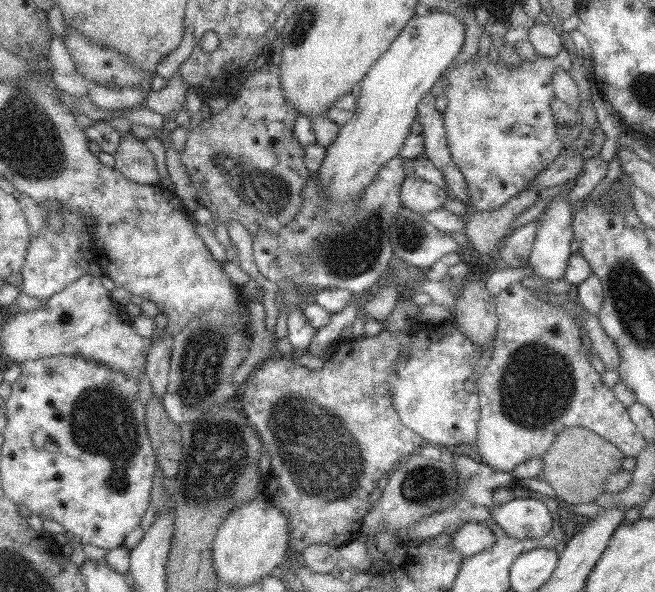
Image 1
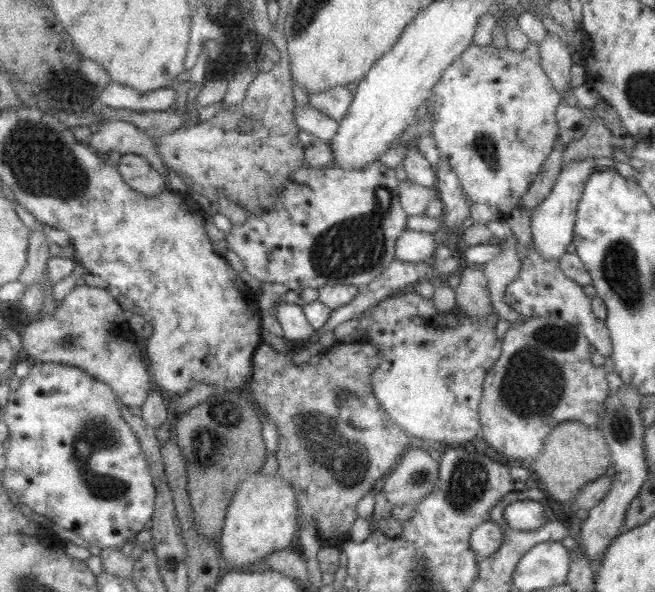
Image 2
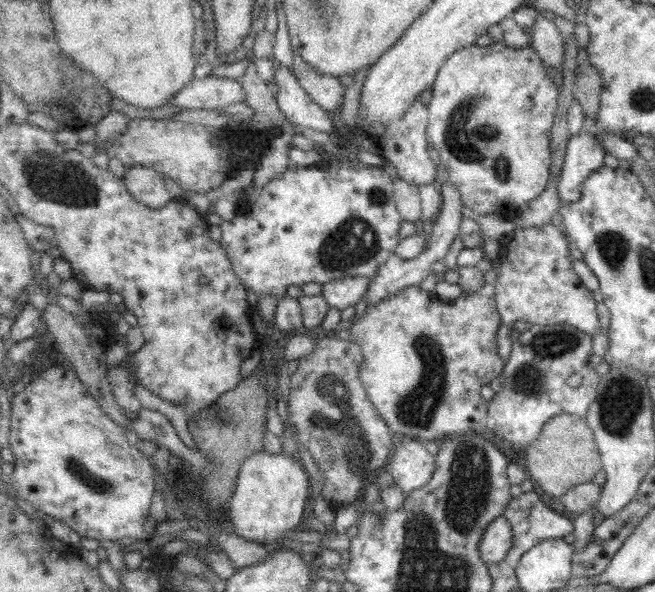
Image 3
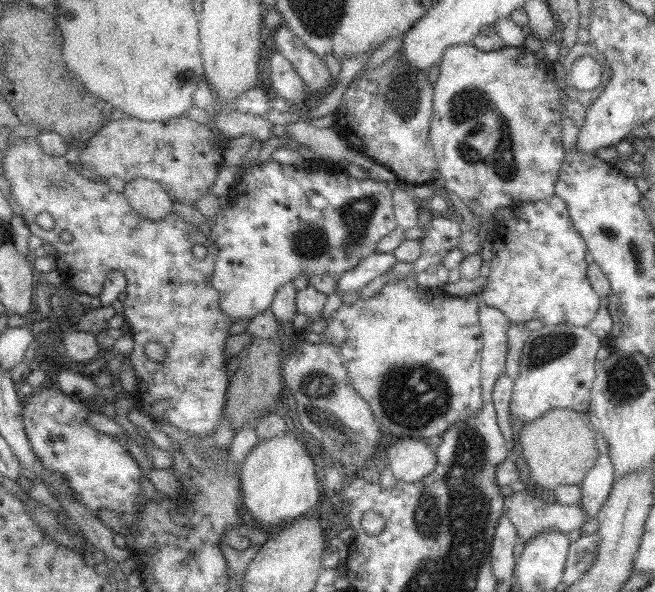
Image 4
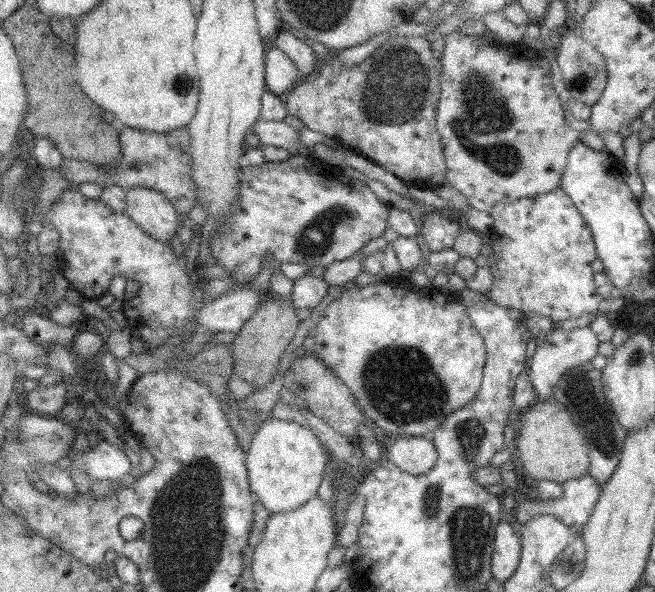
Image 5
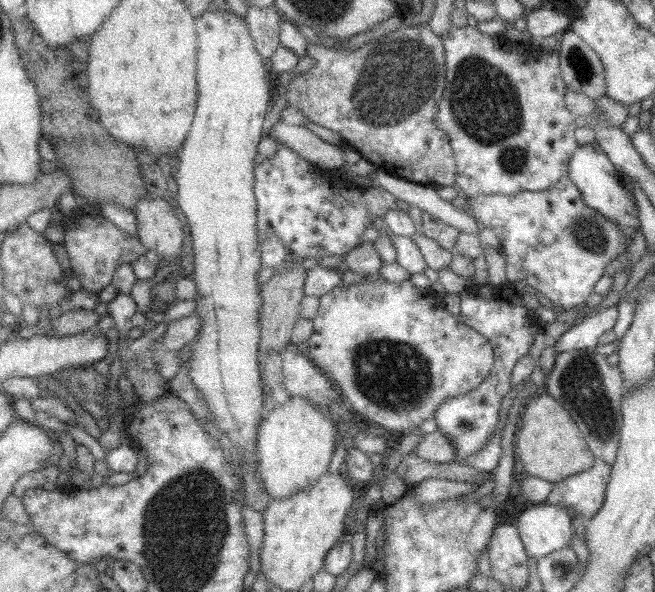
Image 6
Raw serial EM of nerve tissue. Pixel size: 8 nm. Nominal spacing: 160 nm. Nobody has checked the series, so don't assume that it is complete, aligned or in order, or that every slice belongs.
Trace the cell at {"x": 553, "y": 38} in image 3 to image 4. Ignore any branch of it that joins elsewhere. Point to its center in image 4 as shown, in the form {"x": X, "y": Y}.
{"x": 540, "y": 22}

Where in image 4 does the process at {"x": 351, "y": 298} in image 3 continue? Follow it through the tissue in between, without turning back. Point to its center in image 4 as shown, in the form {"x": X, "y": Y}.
{"x": 378, "y": 264}

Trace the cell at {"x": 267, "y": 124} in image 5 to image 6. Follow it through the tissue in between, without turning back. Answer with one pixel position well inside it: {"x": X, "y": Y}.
{"x": 299, "y": 139}

